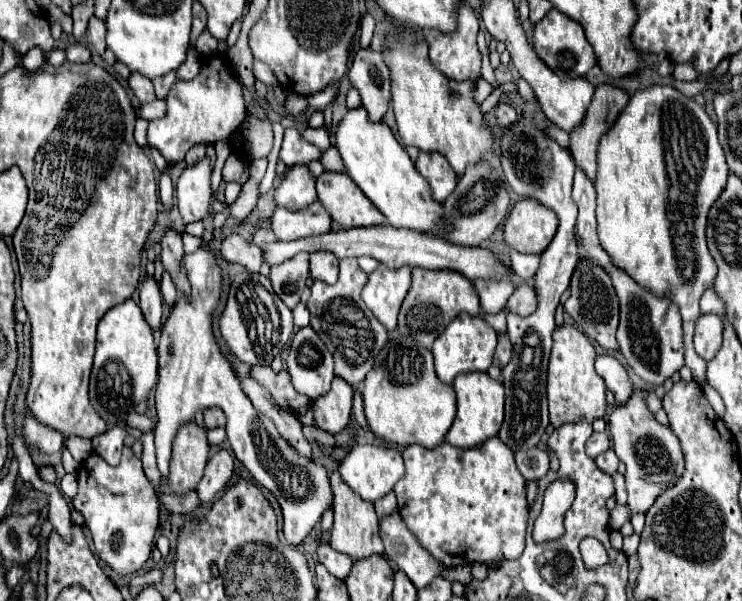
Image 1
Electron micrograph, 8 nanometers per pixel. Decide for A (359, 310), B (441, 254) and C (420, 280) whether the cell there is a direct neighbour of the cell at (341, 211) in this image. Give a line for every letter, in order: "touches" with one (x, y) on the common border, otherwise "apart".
A: apart
B: touches (363, 227)
C: apart

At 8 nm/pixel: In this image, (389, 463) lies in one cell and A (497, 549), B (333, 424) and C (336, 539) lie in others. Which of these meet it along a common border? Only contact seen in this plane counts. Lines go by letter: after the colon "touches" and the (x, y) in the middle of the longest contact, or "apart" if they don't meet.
A: touches (404, 468)
B: apart
C: touches (351, 488)

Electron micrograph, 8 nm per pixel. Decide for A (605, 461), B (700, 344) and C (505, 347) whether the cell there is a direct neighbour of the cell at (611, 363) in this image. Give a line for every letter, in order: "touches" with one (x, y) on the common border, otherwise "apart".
A: apart
B: apart
C: apart

